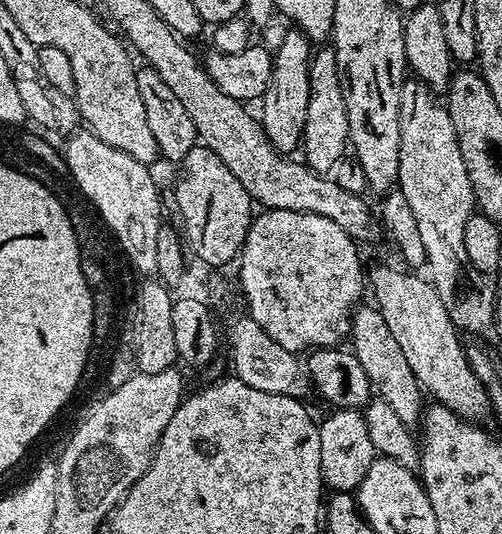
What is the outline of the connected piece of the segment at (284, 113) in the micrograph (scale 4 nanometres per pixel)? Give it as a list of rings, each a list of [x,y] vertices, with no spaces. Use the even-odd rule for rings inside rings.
[[[290,30],[284,33],[279,48],[274,48],[271,84],[265,89],[261,100],[263,128],[275,150],[280,153],[295,153],[300,150],[305,117],[309,110],[309,69],[313,44],[310,39],[305,38],[302,31]]]

